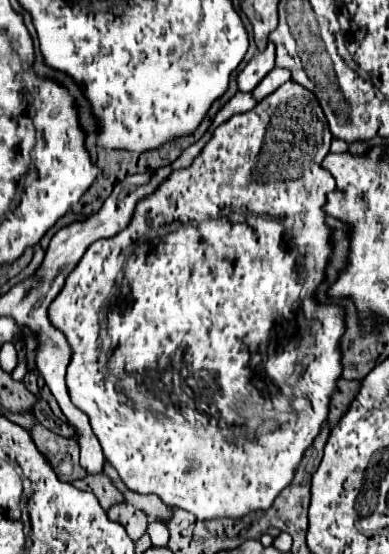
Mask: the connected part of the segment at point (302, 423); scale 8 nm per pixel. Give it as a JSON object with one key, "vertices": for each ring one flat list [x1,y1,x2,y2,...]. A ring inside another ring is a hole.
{"vertices":[[287,81,277,91,273,91,269,97,261,99,251,111,241,113,241,115,233,115,229,121,221,123,213,131,213,137,207,141,203,151,193,159,193,163,189,167,173,171,149,197,143,197,135,205,137,215,133,213,129,225,121,233,117,233,115,237,109,237,109,239,95,241,85,251,85,255,81,257,77,267,69,273,61,293,49,305,49,321,65,335,65,339,69,341,69,345,73,349,73,357,71,357,71,363,67,367,67,377,65,377,67,389,69,389,69,397,71,397,73,405,79,407,89,417,93,433,95,433,95,437,99,439,99,443,103,447,105,459,117,469,117,473,123,479,123,483,129,489,133,489,135,493,153,493,165,505,185,509,185,511,193,513,201,521,221,519,221,517,237,519,237,517,245,517,245,515,249,515,253,511,259,511,259,509,269,509,273,505,275,497,293,481,293,475,295,475,299,463,303,461,305,451,311,447,311,443,319,435,323,423,327,421,331,393,337,389,337,381,341,379,341,337,345,335,345,309,341,305,335,305,335,303,319,305,319,301,315,299,315,291,317,291,317,287,325,279,325,268,327,267,329,257,331,257,331,251,333,251,333,243,331,243,333,229,329,229,327,223,325,223,323,207,327,203,327,193,335,191,335,181,333,181,333,175,327,169,321,167,323,159,329,155,331,139,333,137,331,137,327,119,325,119,321,107,319,107,315,95,311,91,307,91,305,87,301,87,301,85,297,85,293,81],[173,221,177,221,177,223,171,229,163,229,161,235,157,235,157,237,147,237,151,229,157,229,161,225,165,227,165,225,169,225],[135,239,137,239,135,249,133,249,133,253,125,261,123,249,127,249],[137,265,147,265,147,289,143,293,141,291,137,293],[121,267,125,271,125,275,121,279,121,285,125,289,121,289,121,291,125,291,125,293,119,293,119,305,121,305,119,311,117,311,119,319,107,319,105,321,105,329,107,329,107,333,111,337,113,353,111,353,111,357,105,363,107,373,101,373,99,367,95,365,99,361,97,333,100,332,102,326,103,305,105,305,105,301,107,301,107,297,109,297,109,293,111,293,111,289,115,285,115,277,121,275],[297,311,304,314,305,321,301,321,301,317,297,319],[317,319,321,319,322,327,309,328,314,327],[307,329,313,333,313,339,309,335,305,335,301,339,301,345,305,345,305,349,307,349,307,359,305,359,305,353,299,351,299,337,303,333,307,333],[283,335,287,339,285,345,281,343],[303,359,305,359,305,369,307,371,305,371,305,375,299,381,297,387,299,387,299,391,303,395,307,395,309,401,305,405,295,403,293,405,293,409,297,413,295,421,289,419,287,423,281,425,275,419,275,415,283,407,287,407,287,401,293,401,291,397,293,397,295,387,291,385,291,377,295,375,297,369,303,367],[177,437,201,437,201,441,205,441,205,445,201,445,201,461,193,461,193,465,189,465,189,457,185,457,185,453,181,453,181,441,177,441]]}

